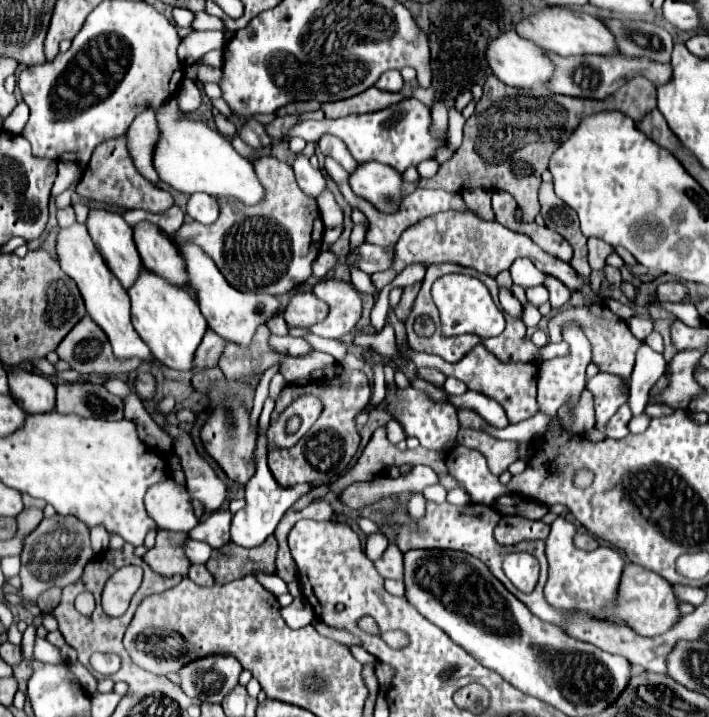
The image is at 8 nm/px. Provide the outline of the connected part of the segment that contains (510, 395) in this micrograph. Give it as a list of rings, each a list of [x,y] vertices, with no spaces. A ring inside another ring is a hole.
[[[482,346],[472,348],[456,364],[448,364],[448,362],[440,360],[438,356],[430,356],[430,354],[422,354],[422,352],[414,352],[414,354],[410,354],[410,358],[418,368],[422,368],[422,366],[438,368],[446,376],[454,376],[454,378],[462,380],[470,390],[482,392],[488,398],[496,400],[506,410],[510,424],[522,422],[522,420],[526,420],[526,418],[530,418],[530,416],[534,416],[538,412],[538,404],[536,404],[538,366],[534,366],[532,362],[528,362],[528,364],[524,364],[524,362],[502,362],[494,354],[488,354]]]

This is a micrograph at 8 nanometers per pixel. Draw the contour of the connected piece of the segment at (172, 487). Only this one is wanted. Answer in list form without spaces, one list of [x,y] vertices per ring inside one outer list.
[[[168,472],[168,480],[162,480],[160,484],[148,488],[144,496],[144,506],[158,528],[190,532],[198,524],[188,488],[176,484],[172,480],[172,472]]]

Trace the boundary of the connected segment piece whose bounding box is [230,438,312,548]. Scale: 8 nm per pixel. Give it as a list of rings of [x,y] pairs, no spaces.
[[[264,438],[258,440],[258,452],[256,452],[256,474],[250,478],[250,482],[244,486],[244,500],[246,500],[246,506],[234,514],[232,518],[232,530],[230,530],[230,536],[232,536],[232,542],[238,544],[238,546],[244,546],[244,548],[254,548],[254,546],[260,546],[278,526],[280,518],[284,516],[284,512],[302,496],[312,490],[310,484],[296,484],[292,488],[282,488],[274,476],[270,474],[268,470],[268,464],[266,464],[266,452],[264,452]]]

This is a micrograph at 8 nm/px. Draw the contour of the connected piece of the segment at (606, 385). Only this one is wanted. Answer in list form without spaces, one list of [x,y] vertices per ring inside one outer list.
[[[596,374],[586,382],[586,388],[594,394],[594,406],[596,406],[596,424],[604,432],[606,422],[612,418],[612,414],[628,402],[628,386],[622,382],[622,378],[612,374]]]

